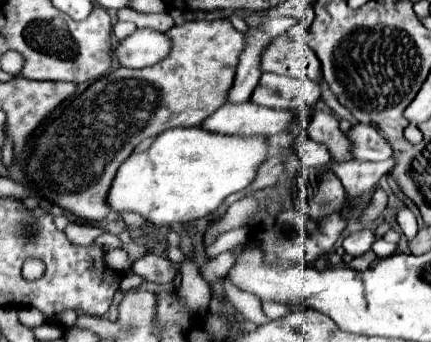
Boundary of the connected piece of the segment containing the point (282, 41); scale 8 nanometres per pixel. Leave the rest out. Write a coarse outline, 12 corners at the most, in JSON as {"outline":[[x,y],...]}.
{"outline":[[279,35],[261,71],[319,81],[321,63],[305,43]]}

